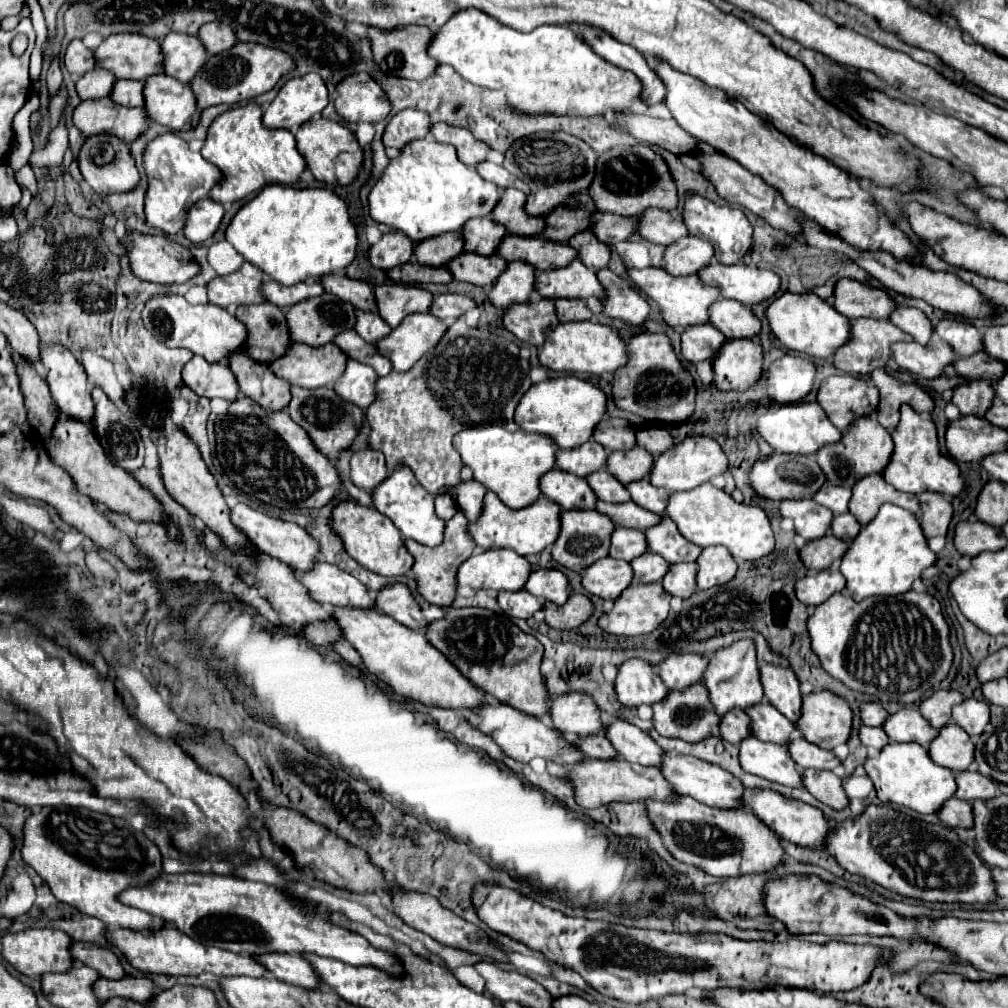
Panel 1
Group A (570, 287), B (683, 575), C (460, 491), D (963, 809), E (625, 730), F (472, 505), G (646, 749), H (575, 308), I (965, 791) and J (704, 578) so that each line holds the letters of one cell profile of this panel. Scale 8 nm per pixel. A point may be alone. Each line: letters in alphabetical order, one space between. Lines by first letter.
A
B
C F
D
E G
H
I
J

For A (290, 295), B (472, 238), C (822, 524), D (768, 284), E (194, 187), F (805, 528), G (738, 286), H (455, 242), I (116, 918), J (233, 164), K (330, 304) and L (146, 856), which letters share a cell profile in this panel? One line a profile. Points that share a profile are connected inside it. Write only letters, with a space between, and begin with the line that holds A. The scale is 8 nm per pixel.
A
B
C F
D G
E
H
I L
J
K

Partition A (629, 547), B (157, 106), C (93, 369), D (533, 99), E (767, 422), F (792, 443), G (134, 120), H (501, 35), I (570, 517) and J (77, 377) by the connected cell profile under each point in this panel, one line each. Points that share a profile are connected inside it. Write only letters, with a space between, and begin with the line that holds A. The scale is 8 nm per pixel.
A
B
C
D H
E F
G
I
J

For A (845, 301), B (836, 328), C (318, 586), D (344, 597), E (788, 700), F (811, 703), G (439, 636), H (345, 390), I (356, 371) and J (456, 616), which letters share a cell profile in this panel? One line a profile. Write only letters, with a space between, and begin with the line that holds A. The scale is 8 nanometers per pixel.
A
B
C D
E
F
G J
H I

